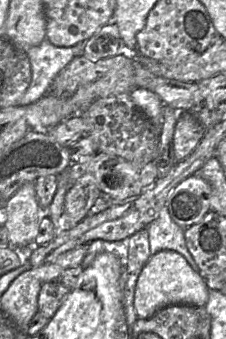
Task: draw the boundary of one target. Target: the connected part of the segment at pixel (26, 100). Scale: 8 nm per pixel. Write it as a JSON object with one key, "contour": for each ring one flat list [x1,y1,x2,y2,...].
{"contour":[[47,38,39,45,27,49,31,65,31,82,17,106,28,106,43,98,57,75,78,55,82,46,57,47]]}

